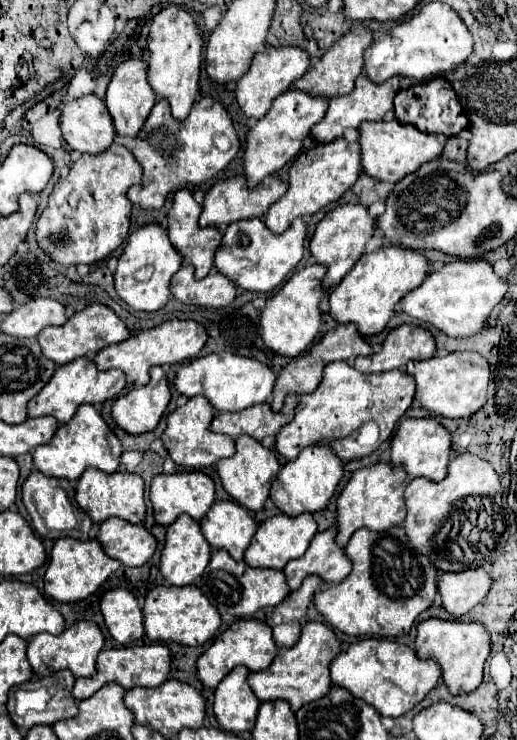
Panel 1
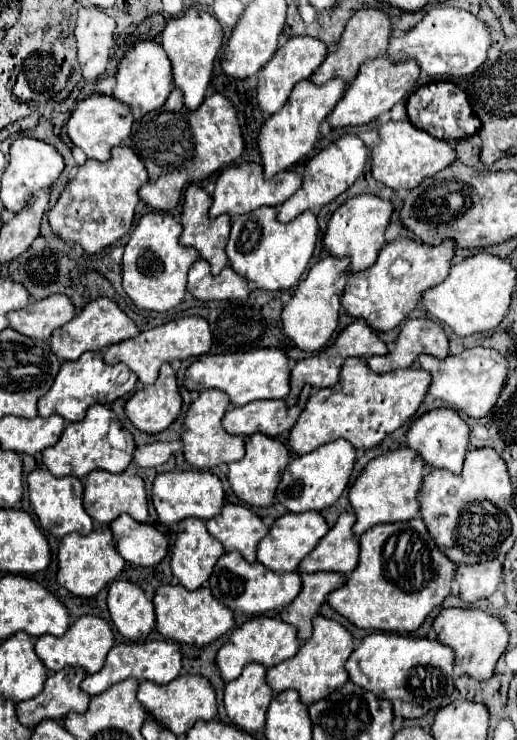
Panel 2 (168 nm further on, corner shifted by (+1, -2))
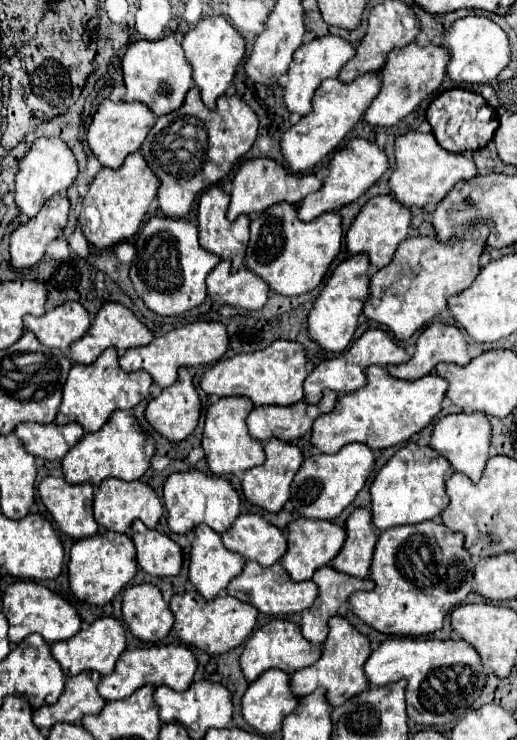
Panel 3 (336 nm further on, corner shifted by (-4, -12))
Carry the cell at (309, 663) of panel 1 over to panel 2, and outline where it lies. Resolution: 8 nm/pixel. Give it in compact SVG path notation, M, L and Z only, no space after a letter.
M320 614L314 618L312 624L314 624L314 634L310 640L306 640L302 644L300 652L290 660L284 660L278 666L272 666L266 676L268 684L274 688L274 692L294 688L294 690L298 690L300 700L308 706L322 700L324 696L328 696L332 690L340 688L348 680L348 672L346 672L344 664L346 664L346 658L354 650L352 634L342 624L328 620Z

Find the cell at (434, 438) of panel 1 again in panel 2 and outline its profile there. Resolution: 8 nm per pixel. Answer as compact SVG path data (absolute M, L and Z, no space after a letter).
M436 408L436 410L426 412L422 418L412 422L406 438L408 438L408 446L412 450L416 450L428 466L446 468L446 470L452 470L454 474L462 472L462 464L464 464L464 458L466 458L466 452L468 452L468 442L470 442L468 440L470 428L456 410Z

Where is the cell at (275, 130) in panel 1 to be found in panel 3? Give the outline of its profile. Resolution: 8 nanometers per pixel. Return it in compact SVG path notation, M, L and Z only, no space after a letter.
M365 74L349 84L343 84L339 78L325 80L313 94L311 112L303 116L297 124L287 128L285 134L281 136L279 148L289 170L293 174L305 174L315 164L319 164L329 152L333 152L337 144L345 138L345 134L351 130L351 126L361 120L365 106L371 104L377 92L379 92L379 74Z

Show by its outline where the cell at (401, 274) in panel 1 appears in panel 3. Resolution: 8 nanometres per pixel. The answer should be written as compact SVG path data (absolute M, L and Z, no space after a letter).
M473 224L465 232L465 238L453 238L445 244L437 242L433 236L415 236L403 240L393 260L369 282L369 298L363 306L365 318L385 326L391 334L395 334L395 340L409 340L419 328L429 324L431 318L435 318L447 306L449 296L465 290L475 280L487 234L487 224Z

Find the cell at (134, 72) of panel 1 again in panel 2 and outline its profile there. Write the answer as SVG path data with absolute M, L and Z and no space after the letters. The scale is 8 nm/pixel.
M140 40L128 50L128 54L120 60L116 80L118 80L118 84L112 92L112 96L116 100L132 106L136 118L164 106L164 102L168 100L168 94L174 90L172 62L168 62L168 56L166 56L162 44L158 44L154 40Z

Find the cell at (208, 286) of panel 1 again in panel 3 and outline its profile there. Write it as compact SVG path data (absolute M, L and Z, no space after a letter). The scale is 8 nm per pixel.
M227 260L219 262L205 282L207 296L219 304L259 310L267 302L269 286L259 276L253 276L253 272L247 268L239 268L231 274Z

